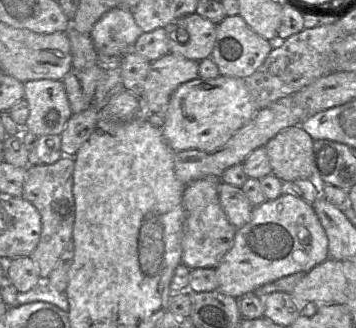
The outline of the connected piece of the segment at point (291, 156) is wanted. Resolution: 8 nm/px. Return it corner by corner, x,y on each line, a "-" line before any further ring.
300,125
277,133
264,145
271,174
283,183
312,179
313,141

